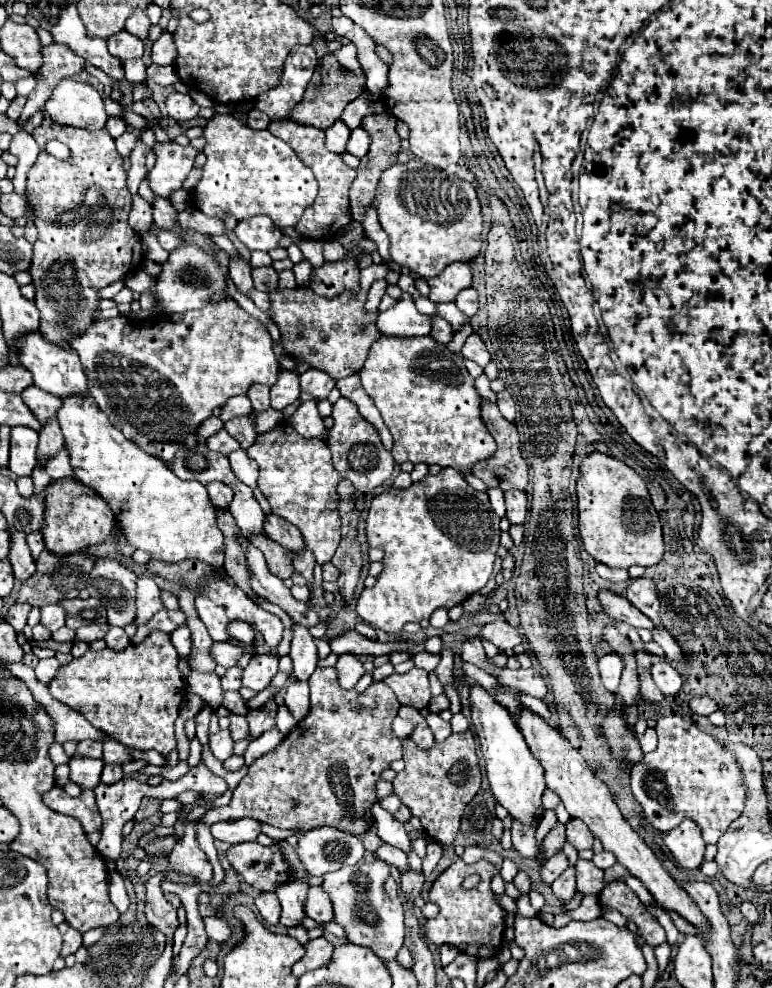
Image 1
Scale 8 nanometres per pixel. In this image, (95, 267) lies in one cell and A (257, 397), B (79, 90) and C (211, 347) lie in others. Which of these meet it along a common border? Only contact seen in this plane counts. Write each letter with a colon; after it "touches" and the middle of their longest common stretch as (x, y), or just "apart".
A: apart
B: touches (71, 125)
C: touches (79, 331)

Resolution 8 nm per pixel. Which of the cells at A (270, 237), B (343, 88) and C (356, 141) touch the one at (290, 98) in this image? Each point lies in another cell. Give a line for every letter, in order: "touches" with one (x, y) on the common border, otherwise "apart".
A: apart
B: touches (306, 88)
C: apart

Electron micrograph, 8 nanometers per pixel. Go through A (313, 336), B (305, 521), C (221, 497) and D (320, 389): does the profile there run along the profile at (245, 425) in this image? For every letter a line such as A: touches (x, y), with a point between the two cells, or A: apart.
A: apart
B: touches (252, 444)
C: apart
D: apart

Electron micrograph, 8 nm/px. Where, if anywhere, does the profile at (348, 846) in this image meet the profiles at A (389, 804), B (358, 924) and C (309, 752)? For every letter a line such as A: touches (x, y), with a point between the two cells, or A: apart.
A: apart
B: touches (343, 867)
C: touches (335, 827)

